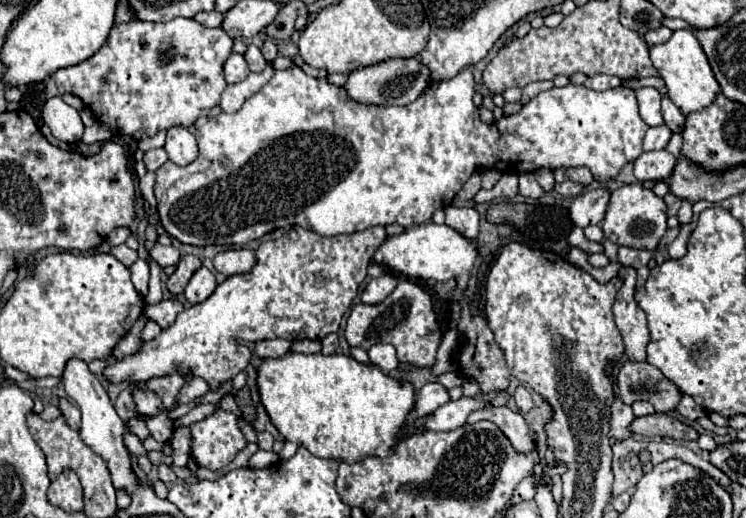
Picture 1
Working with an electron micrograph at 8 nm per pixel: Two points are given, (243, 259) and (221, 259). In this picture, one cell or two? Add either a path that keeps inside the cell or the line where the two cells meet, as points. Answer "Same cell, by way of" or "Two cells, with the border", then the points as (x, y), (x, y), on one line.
Same cell, by way of (244, 263)

